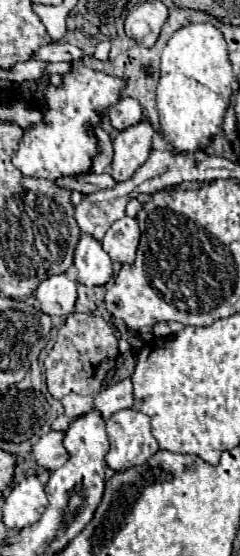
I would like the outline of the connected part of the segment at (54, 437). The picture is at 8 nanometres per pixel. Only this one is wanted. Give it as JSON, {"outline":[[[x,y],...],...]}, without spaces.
{"outline":[[[50,430],[48,434],[44,434],[32,448],[32,454],[36,458],[36,462],[48,470],[56,470],[62,464],[66,464],[68,460],[68,452],[62,444],[64,440],[64,432],[58,430]]]}

